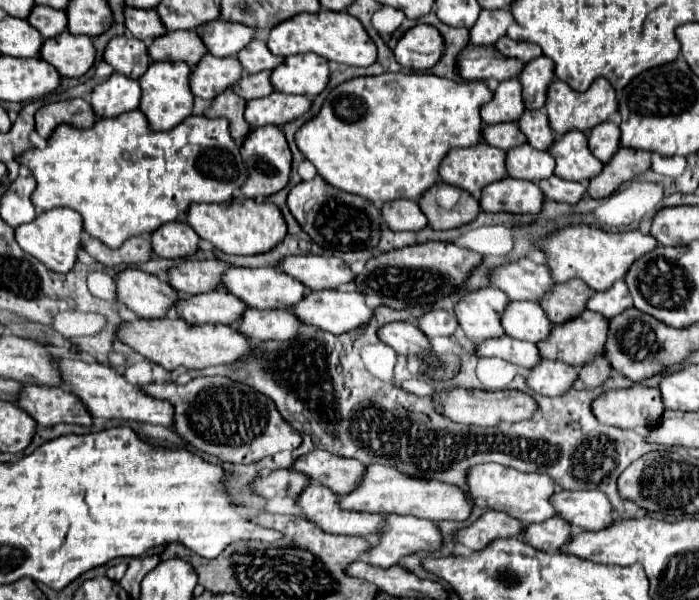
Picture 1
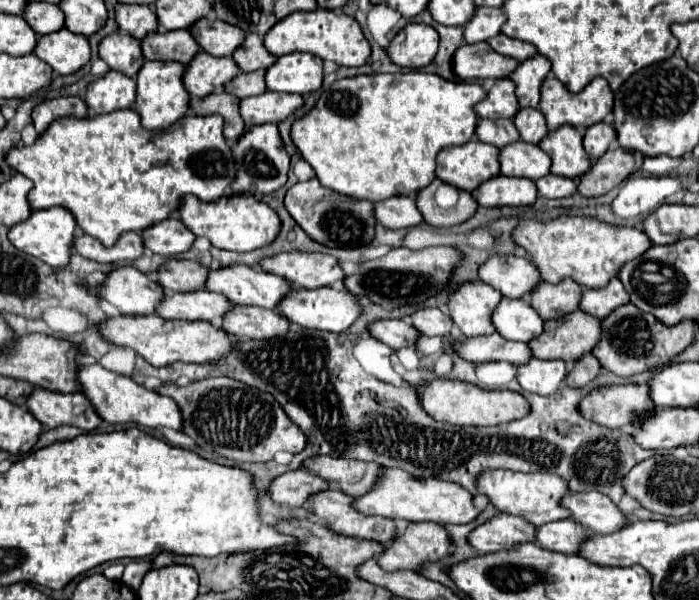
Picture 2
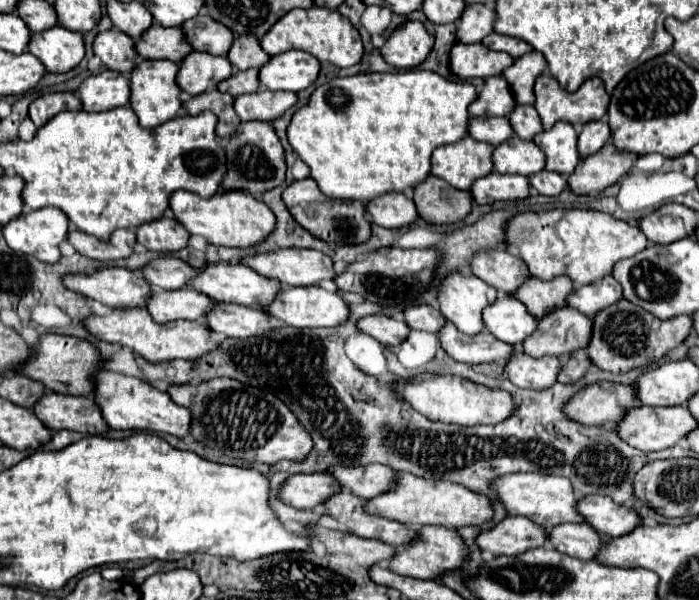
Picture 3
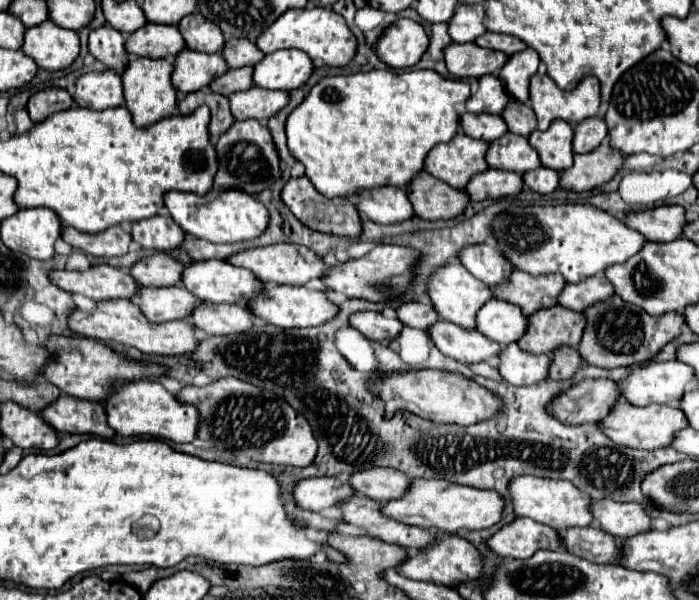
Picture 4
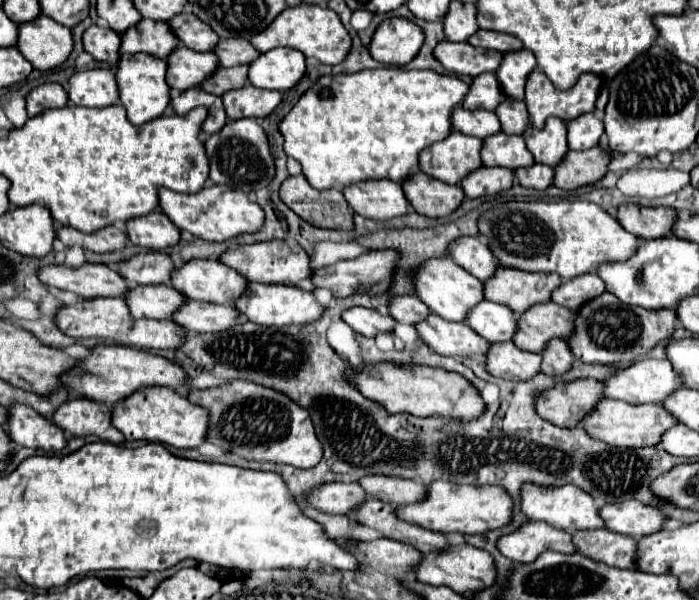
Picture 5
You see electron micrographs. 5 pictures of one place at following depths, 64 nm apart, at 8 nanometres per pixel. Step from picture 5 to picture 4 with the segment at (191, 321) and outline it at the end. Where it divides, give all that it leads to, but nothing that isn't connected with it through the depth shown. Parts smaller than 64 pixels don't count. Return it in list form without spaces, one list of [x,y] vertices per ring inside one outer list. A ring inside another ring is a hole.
[[[204,302],[190,320],[206,334],[226,336],[226,334],[244,334],[254,326],[254,314],[246,306],[234,304],[212,304]]]

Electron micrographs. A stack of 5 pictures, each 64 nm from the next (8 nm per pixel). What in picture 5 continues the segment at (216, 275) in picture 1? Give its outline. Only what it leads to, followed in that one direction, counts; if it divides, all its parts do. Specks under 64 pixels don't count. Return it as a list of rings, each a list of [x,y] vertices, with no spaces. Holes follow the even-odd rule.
[[[144,252],[120,264],[120,274],[128,284],[170,284],[174,262],[166,252]]]

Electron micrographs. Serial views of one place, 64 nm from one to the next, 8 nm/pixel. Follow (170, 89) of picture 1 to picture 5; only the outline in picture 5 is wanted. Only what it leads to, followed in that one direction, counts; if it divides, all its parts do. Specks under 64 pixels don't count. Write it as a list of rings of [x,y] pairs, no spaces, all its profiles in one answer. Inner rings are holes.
[[[134,54],[122,56],[116,72],[118,88],[120,88],[120,104],[128,112],[128,120],[134,126],[142,126],[154,118],[160,118],[170,106],[170,86],[166,84],[166,60],[150,56],[150,54]]]

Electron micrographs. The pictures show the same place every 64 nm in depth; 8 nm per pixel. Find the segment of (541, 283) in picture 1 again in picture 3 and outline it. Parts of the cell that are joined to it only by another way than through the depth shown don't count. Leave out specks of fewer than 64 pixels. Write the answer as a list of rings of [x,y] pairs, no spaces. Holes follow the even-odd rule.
[[[508,250],[480,252],[472,258],[472,272],[506,296],[512,296],[522,286],[522,282],[532,278],[522,258],[512,256]]]

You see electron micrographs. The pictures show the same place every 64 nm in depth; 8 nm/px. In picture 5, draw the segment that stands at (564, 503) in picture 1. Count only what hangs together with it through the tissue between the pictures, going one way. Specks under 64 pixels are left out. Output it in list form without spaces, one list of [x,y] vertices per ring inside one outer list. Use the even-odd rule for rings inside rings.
[[[638,500],[608,502],[600,508],[600,518],[608,530],[632,536],[636,540],[644,534],[658,532],[664,522],[664,516],[656,508],[646,506]]]

